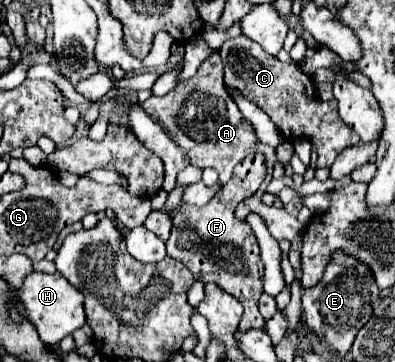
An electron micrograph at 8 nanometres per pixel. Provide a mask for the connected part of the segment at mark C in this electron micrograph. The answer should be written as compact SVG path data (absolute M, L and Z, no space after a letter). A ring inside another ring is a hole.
M246 35L224 41L220 47L220 57L224 61L226 87L236 87L246 99L254 101L262 111L266 111L286 141L308 139L318 153L318 167L332 167L334 159L346 147L352 147L360 141L358 135L346 123L342 123L336 99L318 99L312 77L306 75L300 65L278 61L258 43L246 39Z

